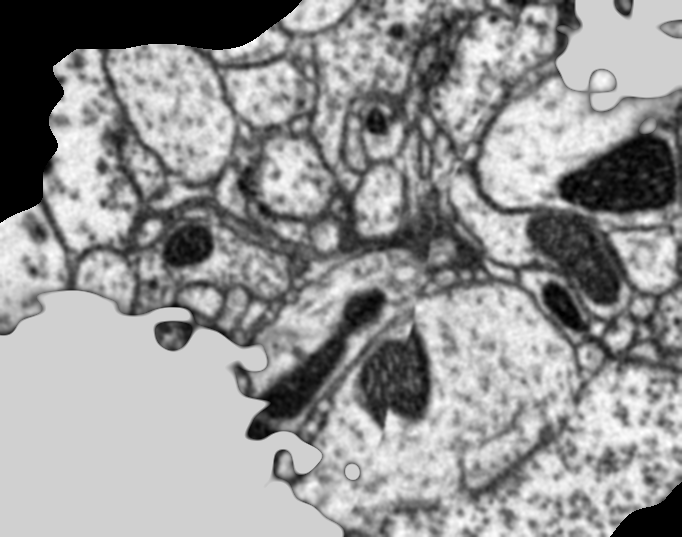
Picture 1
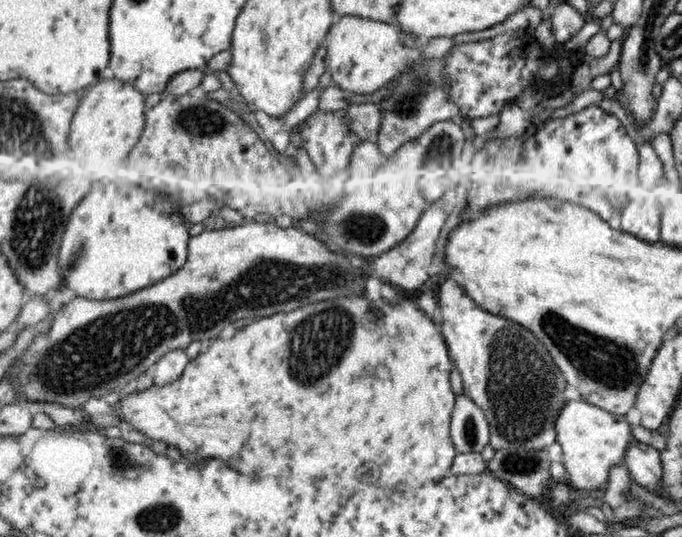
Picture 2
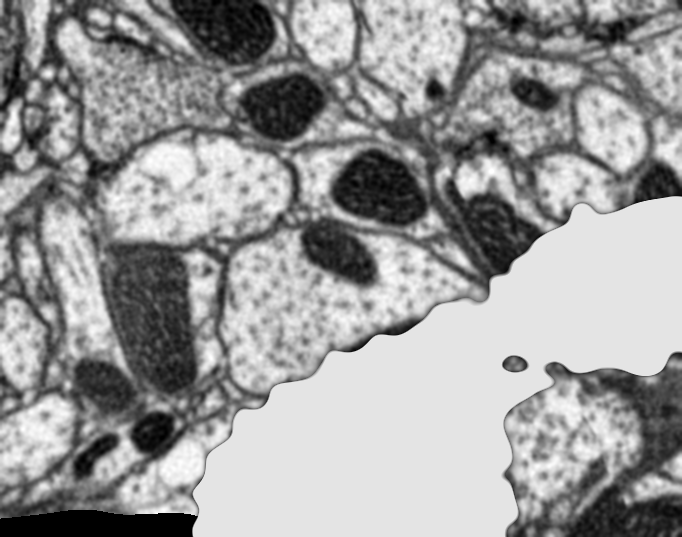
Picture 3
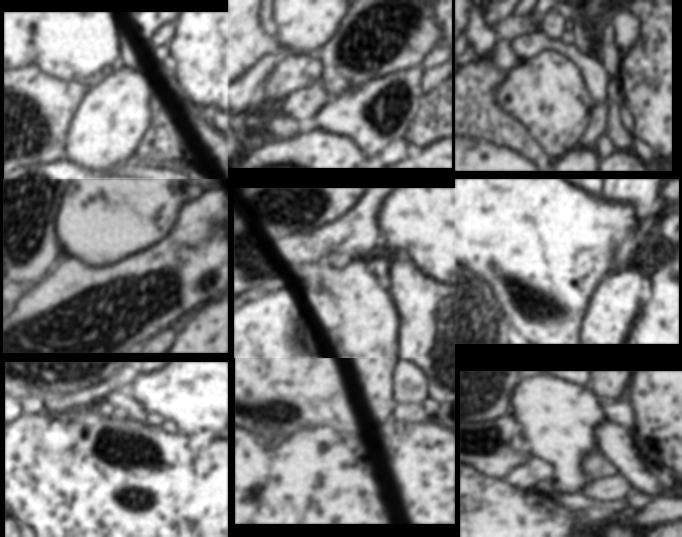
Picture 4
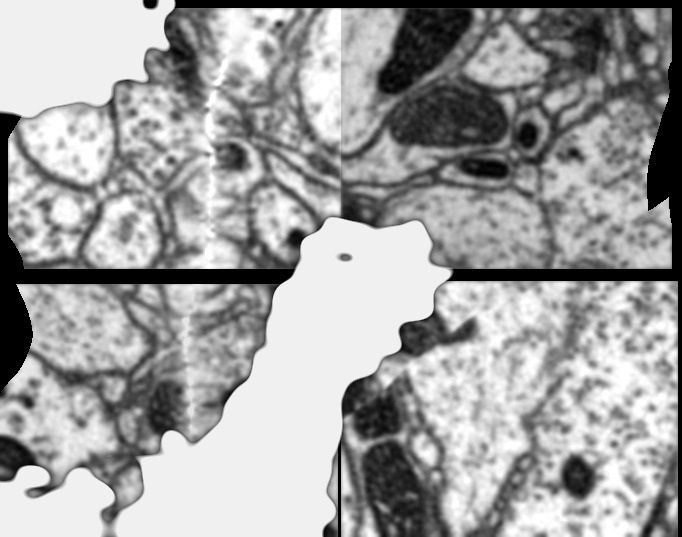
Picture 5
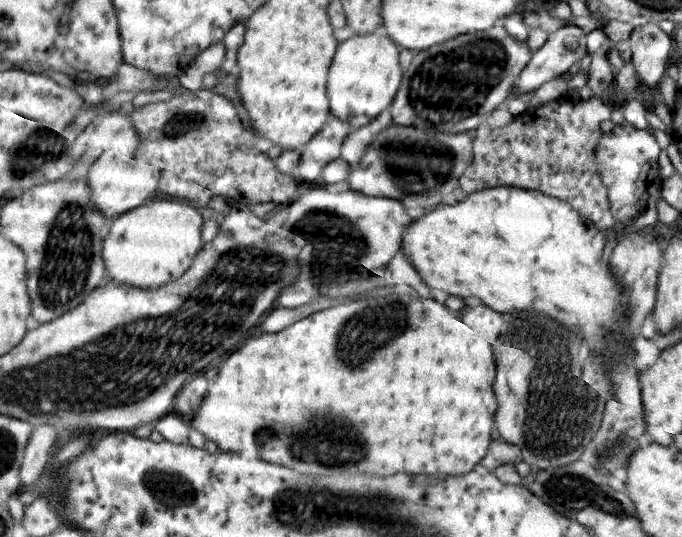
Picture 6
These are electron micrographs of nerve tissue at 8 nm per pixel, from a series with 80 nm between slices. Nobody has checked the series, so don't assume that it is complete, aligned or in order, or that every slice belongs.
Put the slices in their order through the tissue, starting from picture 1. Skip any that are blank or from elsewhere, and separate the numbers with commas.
1, 5, 2, 4, 6, 3

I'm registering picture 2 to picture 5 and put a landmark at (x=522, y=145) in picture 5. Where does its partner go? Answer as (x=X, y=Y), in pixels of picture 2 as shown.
(x=496, y=459)

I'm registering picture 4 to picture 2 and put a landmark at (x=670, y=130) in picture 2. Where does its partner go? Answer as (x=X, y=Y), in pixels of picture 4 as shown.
(x=624, y=76)

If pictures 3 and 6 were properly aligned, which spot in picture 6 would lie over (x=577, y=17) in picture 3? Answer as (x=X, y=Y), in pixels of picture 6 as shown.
(x=119, y=58)

